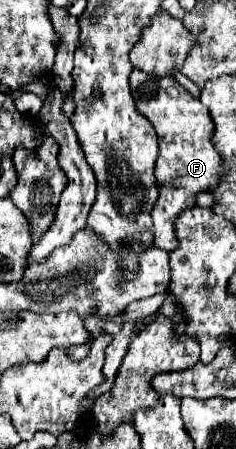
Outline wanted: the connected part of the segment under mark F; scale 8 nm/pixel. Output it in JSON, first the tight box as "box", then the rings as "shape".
{"box":[130,69,218,251],"shape":[[[134,69],[130,73],[130,91],[136,99],[136,109],[154,125],[160,153],[156,161],[156,179],[160,185],[160,197],[152,209],[152,233],[154,233],[154,247],[172,251],[178,247],[174,235],[174,217],[196,203],[198,191],[208,191],[210,187],[218,185],[218,153],[212,147],[212,131],[214,123],[208,115],[208,109],[194,99],[182,85],[168,77],[154,77],[144,71]]]}

